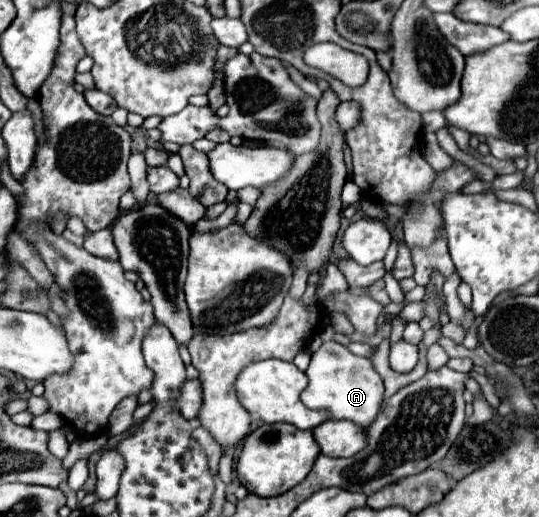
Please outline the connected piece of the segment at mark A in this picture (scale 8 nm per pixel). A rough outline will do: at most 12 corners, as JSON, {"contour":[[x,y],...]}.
{"contour":[[320,331],[302,403],[370,425],[384,385],[366,357]]}

